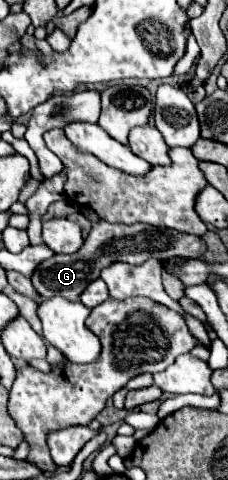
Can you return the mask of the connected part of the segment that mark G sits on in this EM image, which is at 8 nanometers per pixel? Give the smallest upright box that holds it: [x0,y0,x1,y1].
[30,219,206,301]

